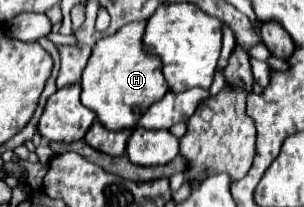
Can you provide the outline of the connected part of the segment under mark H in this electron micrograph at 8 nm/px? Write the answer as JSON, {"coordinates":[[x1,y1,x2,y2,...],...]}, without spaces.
{"coordinates":[[145,21,127,23,111,37,97,41,83,71,81,103,97,113,107,129,133,129,137,119,167,93,163,63,157,55,149,55,143,47]]}

